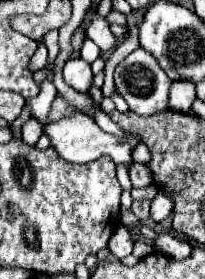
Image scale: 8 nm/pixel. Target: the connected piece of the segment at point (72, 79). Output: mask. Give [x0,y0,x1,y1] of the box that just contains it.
[63,58,93,92]

